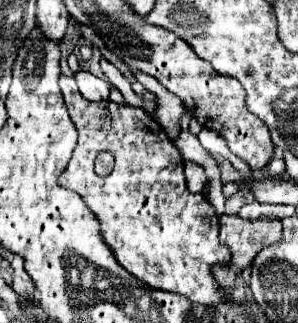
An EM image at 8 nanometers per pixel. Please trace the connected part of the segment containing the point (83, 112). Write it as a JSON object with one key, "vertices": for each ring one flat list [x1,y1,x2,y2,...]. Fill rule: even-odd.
{"vertices":[[60,75,60,89,70,119,78,129,78,145,68,167,60,175,58,185,76,191,84,199,100,223,104,243,112,249,116,261,136,279,154,289,180,293,198,305,222,303,222,295,218,293,216,281,210,273,212,265,230,259,230,251,218,241,218,215,204,193,188,191,184,179,184,159,160,123,140,107,118,105,112,101,92,103,84,99,74,77],[102,151,110,151,116,161,116,169,108,177,98,177,94,173,94,161]]}

